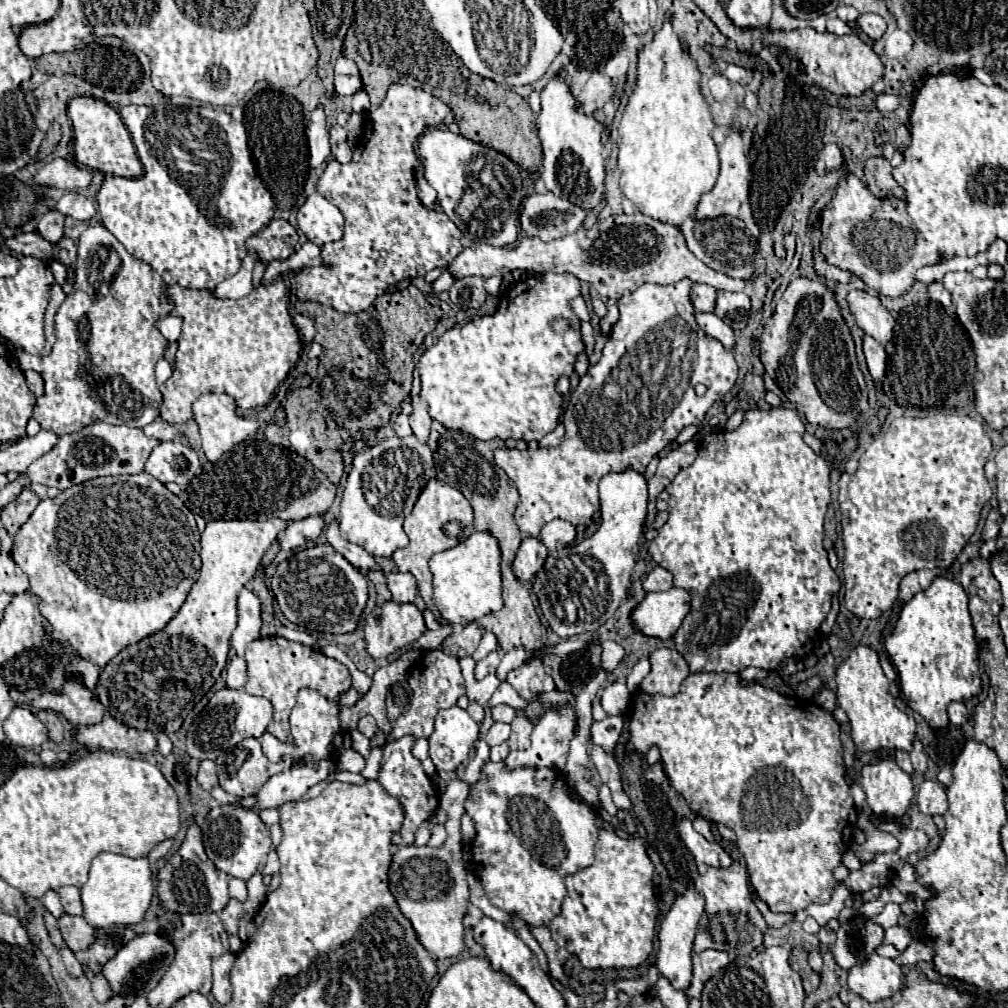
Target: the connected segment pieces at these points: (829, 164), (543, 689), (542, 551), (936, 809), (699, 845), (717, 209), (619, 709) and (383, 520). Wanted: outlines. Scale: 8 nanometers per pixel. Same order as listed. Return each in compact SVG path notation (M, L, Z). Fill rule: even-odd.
M834 143L824 145L824 149L822 149L822 159L826 161L826 169L836 169L836 167L840 167L840 165L842 165L842 151L840 151L840 147L834 145Z
M532 659L530 663L520 665L518 669L512 669L506 677L506 681L518 691L518 695L526 701L550 693L556 689L550 667L542 659Z
M524 537L522 545L520 545L518 553L516 553L516 559L512 563L512 571L514 571L516 579L520 583L528 583L540 571L546 557L548 557L546 547L538 539Z
M924 781L916 793L916 805L924 815L944 815L948 810L945 788L934 781Z
M682 819L678 823L678 834L694 856L696 863L704 863L710 867L730 867L734 863L732 857L720 845L708 843L700 833L696 833L692 829L692 821Z
M730 125L724 143L720 145L720 177L714 185L712 191L704 193L696 217L698 219L710 219L710 217L720 217L720 215L738 215L740 205L748 199L748 157L746 157L746 145L740 135L738 125Z
M610 683L602 691L602 707L606 715L622 715L626 711L626 705L630 701L630 691L624 683Z
M414 435L390 437L360 451L352 461L340 501L342 537L376 557L392 557L396 549L406 547L408 537L402 529L402 521L412 511L426 483L432 479L432 469L432 449L428 443L420 443Z

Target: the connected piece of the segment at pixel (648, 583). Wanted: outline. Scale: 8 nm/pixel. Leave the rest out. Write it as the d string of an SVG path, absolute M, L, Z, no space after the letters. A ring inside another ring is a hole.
M654 567L646 575L642 587L644 587L644 591L666 591L672 587L672 573L666 571L664 567Z

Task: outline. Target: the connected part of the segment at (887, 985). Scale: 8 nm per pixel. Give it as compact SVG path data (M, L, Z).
M858 949L860 965L848 971L848 987L852 993L874 1003L892 997L902 985L902 969L892 959L880 957L876 951L862 957Z

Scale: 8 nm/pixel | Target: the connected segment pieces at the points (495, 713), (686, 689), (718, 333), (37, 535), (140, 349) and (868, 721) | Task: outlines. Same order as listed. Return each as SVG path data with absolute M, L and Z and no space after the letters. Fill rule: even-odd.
M498 705L498 707L492 707L491 713L495 721L500 721L510 724L514 719L517 709L508 707L508 705Z
M696 673L696 675L688 675L684 679L678 695L672 695L672 697L660 694L649 695L642 690L638 690L633 698L628 719L630 721L630 739L626 743L626 757L634 755L634 753L646 755L650 747L660 749L664 773L668 775L670 785L686 799L688 807L698 817L704 817L704 819L714 821L714 823L722 823L736 833L736 837L738 837L736 845L746 859L750 883L756 889L758 897L770 907L770 911L774 911L774 913L796 913L796 911L804 911L812 903L828 903L830 895L832 895L832 887L834 887L832 871L840 865L842 853L850 847L852 833L854 833L856 821L858 821L858 813L856 807L854 807L854 801L850 797L850 787L844 779L846 767L844 767L844 761L842 761L842 745L840 745L840 737L838 737L840 735L840 725L836 723L832 713L824 711L822 707L814 705L812 701L800 701L800 705L798 705L796 699L788 699L788 697L784 697L784 695L772 691L772 689L762 687L760 683L742 685L740 677L734 675L734 673Z
M696 313L696 321L698 321L698 325L700 325L700 329L706 333L706 335L710 335L710 337L714 337L714 339L718 339L724 347L732 347L734 345L734 333L732 333L732 329L726 325L726 323L722 323L714 313Z
M148 473L140 475L118 475L118 477L96 477L90 481L84 481L80 485L74 485L66 491L62 491L54 499L44 499L36 507L36 511L30 515L30 519L20 527L20 531L14 535L16 547L12 549L12 559L18 563L18 567L30 577L30 591L42 599L40 603L40 613L42 617L50 623L52 631L66 639L82 657L92 659L98 667L104 667L112 657L118 655L128 645L138 643L140 639L160 631L166 627L166 623L178 613L182 603L186 601L186 595L194 581L200 575L200 533L196 529L194 515L190 509L176 497L172 495L158 479L154 479Z
M104 225L88 227L80 235L76 283L72 295L66 297L56 313L56 343L52 353L48 357L36 357L21 350L15 352L20 369L38 371L46 383L46 391L38 397L34 407L34 419L42 425L42 429L66 435L80 431L94 421L144 427L158 417L162 393L158 391L154 379L154 365L162 359L168 341L154 327L154 321L172 311L172 305L162 297L164 289L166 285L162 277L154 273L148 263L130 255Z
M856 645L848 659L836 671L837 706L842 707L850 719L852 739L862 751L878 751L882 747L888 749L904 749L912 751L916 723L904 711L900 711L890 695L888 679L882 673L878 653L868 645Z

